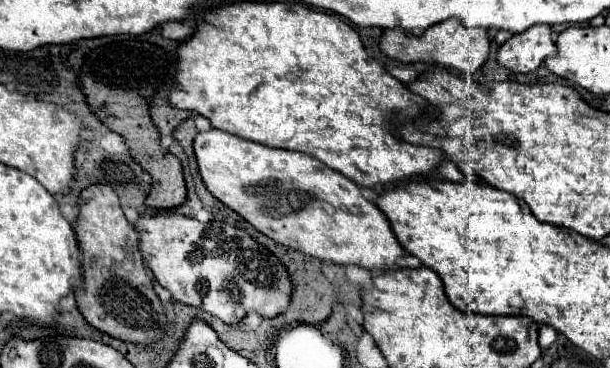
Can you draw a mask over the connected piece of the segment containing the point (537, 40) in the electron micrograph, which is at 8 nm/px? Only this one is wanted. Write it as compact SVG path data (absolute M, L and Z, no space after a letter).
M538 24L506 40L498 50L498 64L514 72L528 74L534 72L548 56L554 54L558 52L552 40L550 26Z

